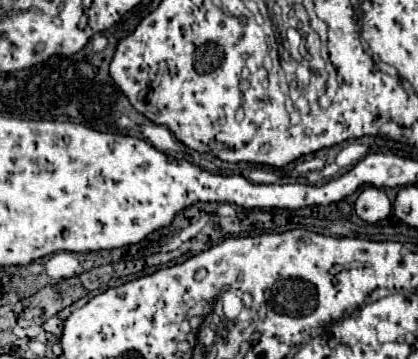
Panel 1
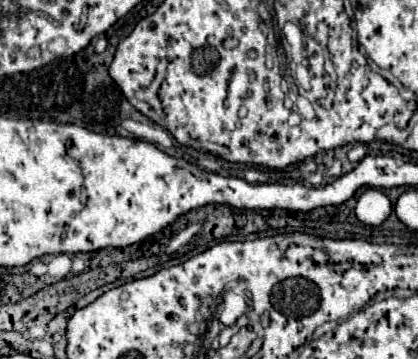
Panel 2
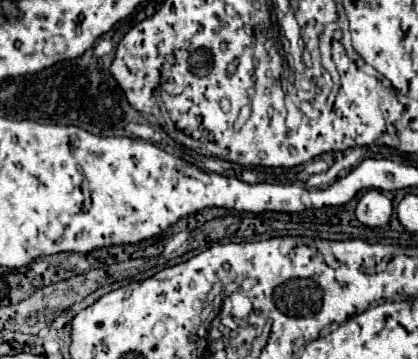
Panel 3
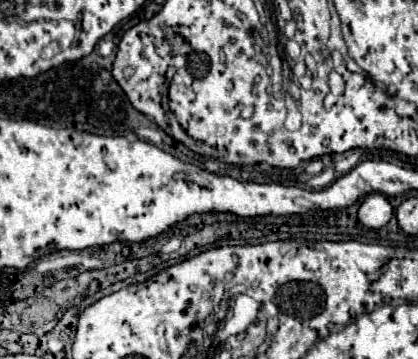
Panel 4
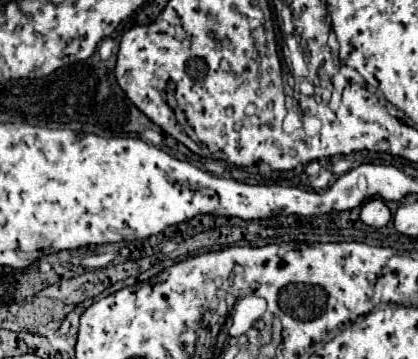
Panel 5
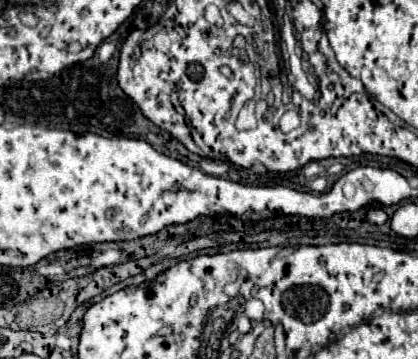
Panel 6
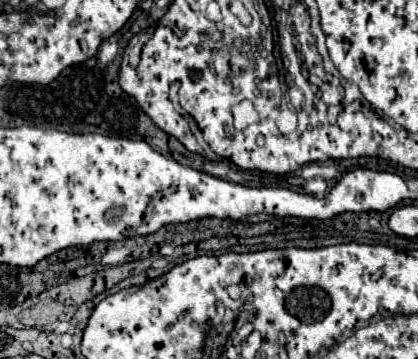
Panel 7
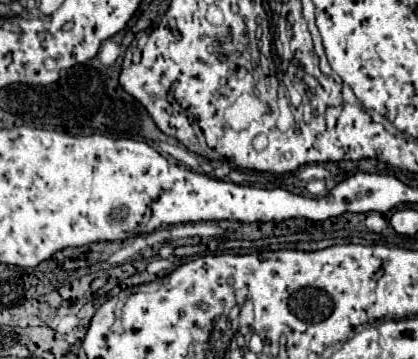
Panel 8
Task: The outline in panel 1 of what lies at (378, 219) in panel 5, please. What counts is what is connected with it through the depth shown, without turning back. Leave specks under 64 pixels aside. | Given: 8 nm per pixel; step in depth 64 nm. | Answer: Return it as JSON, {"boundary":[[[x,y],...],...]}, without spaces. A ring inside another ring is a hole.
{"boundary":[[[368,186],[360,192],[356,204],[354,204],[356,214],[366,220],[366,222],[378,222],[382,218],[386,218],[392,210],[392,204],[388,200],[388,196],[374,186]]]}

